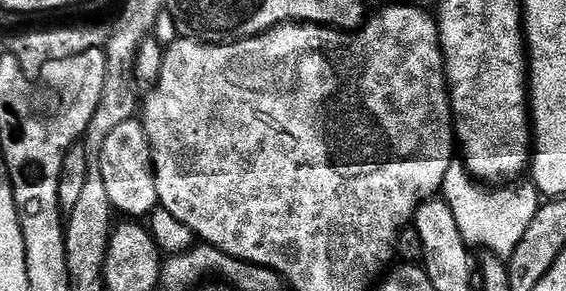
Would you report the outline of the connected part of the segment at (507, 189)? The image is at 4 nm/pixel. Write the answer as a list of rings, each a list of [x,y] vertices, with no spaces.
[[[454,162],[444,178],[441,192],[455,216],[460,236],[466,246],[473,250],[483,246],[482,249],[495,251],[502,258],[513,254],[516,244],[522,240],[528,225],[534,222],[541,207],[540,191],[531,182],[523,183],[488,188],[472,178],[464,163]]]

